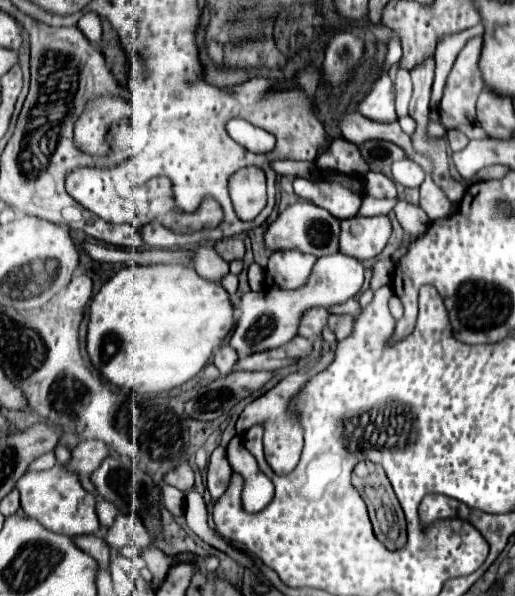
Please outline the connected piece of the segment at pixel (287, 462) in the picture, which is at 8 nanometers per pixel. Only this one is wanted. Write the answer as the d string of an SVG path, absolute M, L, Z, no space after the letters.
M324 354L312 368L308 374L302 374L302 372L296 372L296 374L290 374L286 376L282 382L278 382L270 392L266 392L264 396L256 398L254 402L250 402L242 414L240 414L236 425L237 435L243 435L244 431L247 431L250 426L254 424L262 424L264 426L264 454L266 454L266 460L268 464L274 468L276 474L288 474L296 468L298 460L300 460L300 454L302 454L302 446L304 446L304 434L302 434L302 428L296 420L294 414L288 412L288 404L290 404L290 398L296 396L296 392L304 386L304 382L314 376L316 372L324 370L332 360L332 354Z

